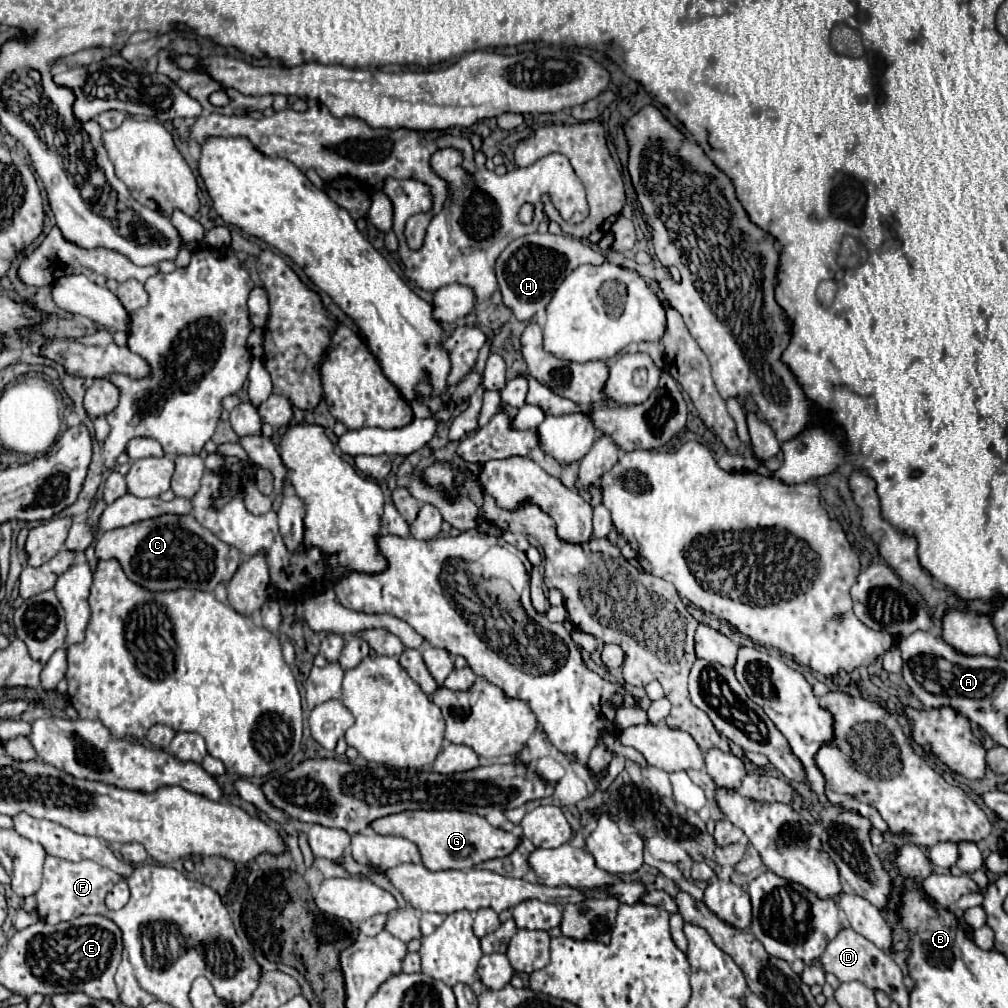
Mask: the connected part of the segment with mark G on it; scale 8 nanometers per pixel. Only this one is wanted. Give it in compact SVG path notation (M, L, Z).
M413 810L383 816L369 824L377 834L403 836L417 844L425 868L429 870L469 870L479 862L507 856L519 844L519 836L493 828L483 816L457 810Z

